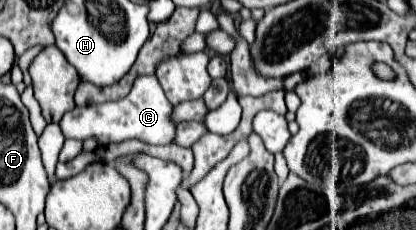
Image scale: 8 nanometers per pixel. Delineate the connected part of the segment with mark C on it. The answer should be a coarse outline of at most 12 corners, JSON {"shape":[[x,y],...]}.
{"shape":[[155,75],[127,97],[71,109],[67,139],[169,145],[177,123]]}

